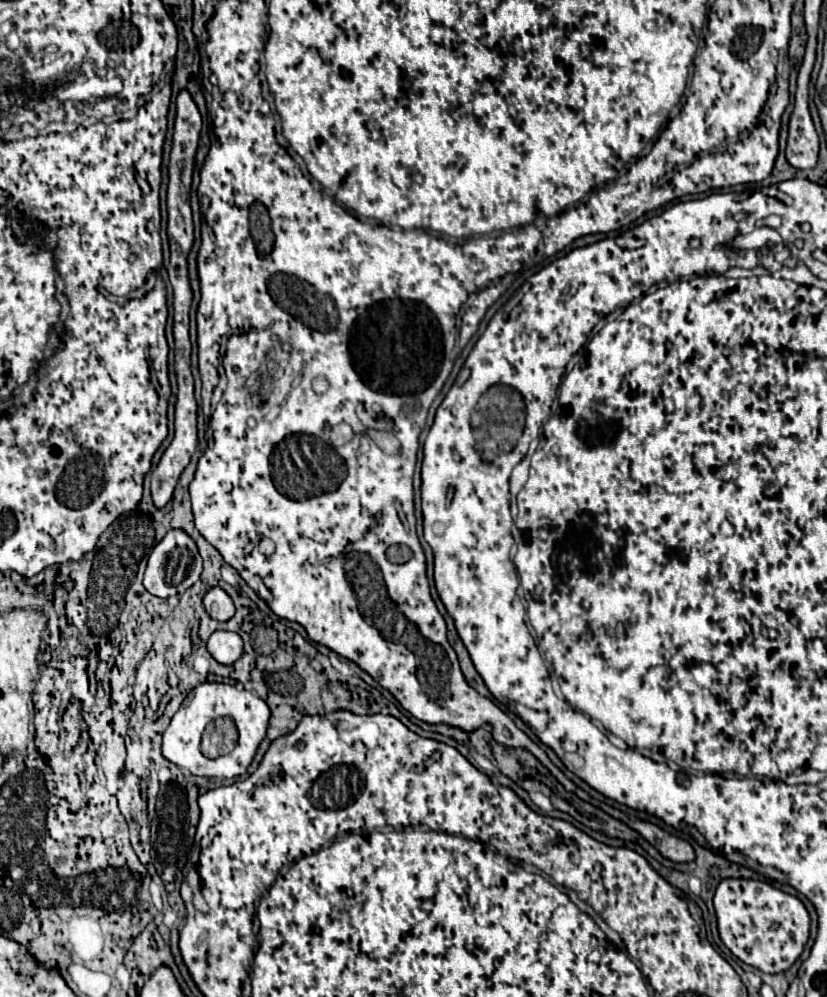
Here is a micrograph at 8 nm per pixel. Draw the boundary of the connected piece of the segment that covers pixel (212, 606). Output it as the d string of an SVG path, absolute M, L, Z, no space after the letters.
M212 587L204 595L204 607L206 607L208 615L218 621L228 621L234 615L234 603L222 587Z

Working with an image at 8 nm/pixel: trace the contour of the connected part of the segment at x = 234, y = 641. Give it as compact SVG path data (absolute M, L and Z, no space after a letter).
M214 631L208 639L208 651L218 663L230 665L242 655L242 637L232 631Z

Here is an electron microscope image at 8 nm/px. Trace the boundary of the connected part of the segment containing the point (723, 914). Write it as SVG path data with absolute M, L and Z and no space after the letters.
M724 879L714 895L718 931L724 945L746 965L762 973L786 971L802 953L808 933L810 915L798 897L782 893L764 881Z

